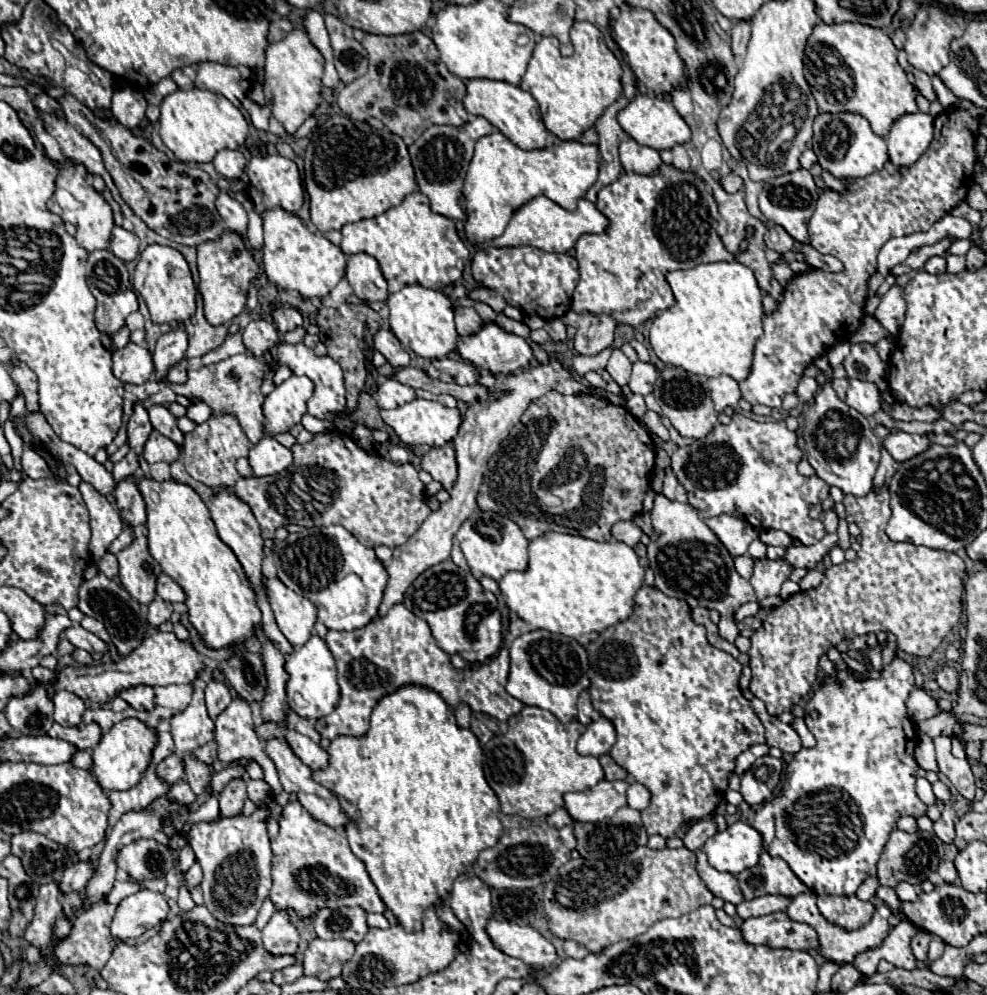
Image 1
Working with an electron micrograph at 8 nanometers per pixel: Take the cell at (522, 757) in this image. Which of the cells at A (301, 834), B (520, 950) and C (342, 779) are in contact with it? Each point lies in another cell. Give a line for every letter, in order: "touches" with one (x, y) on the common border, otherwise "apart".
A: apart
B: apart
C: touches (488, 782)

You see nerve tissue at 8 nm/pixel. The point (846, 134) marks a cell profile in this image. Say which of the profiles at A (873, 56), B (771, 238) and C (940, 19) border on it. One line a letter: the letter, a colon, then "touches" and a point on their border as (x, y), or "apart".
A: touches (860, 115)
B: apart
C: apart

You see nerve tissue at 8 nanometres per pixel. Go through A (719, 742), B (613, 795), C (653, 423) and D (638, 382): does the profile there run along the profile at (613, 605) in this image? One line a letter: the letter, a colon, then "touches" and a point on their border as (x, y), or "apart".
A: touches (621, 621)
B: apart
C: apart
D: apart

